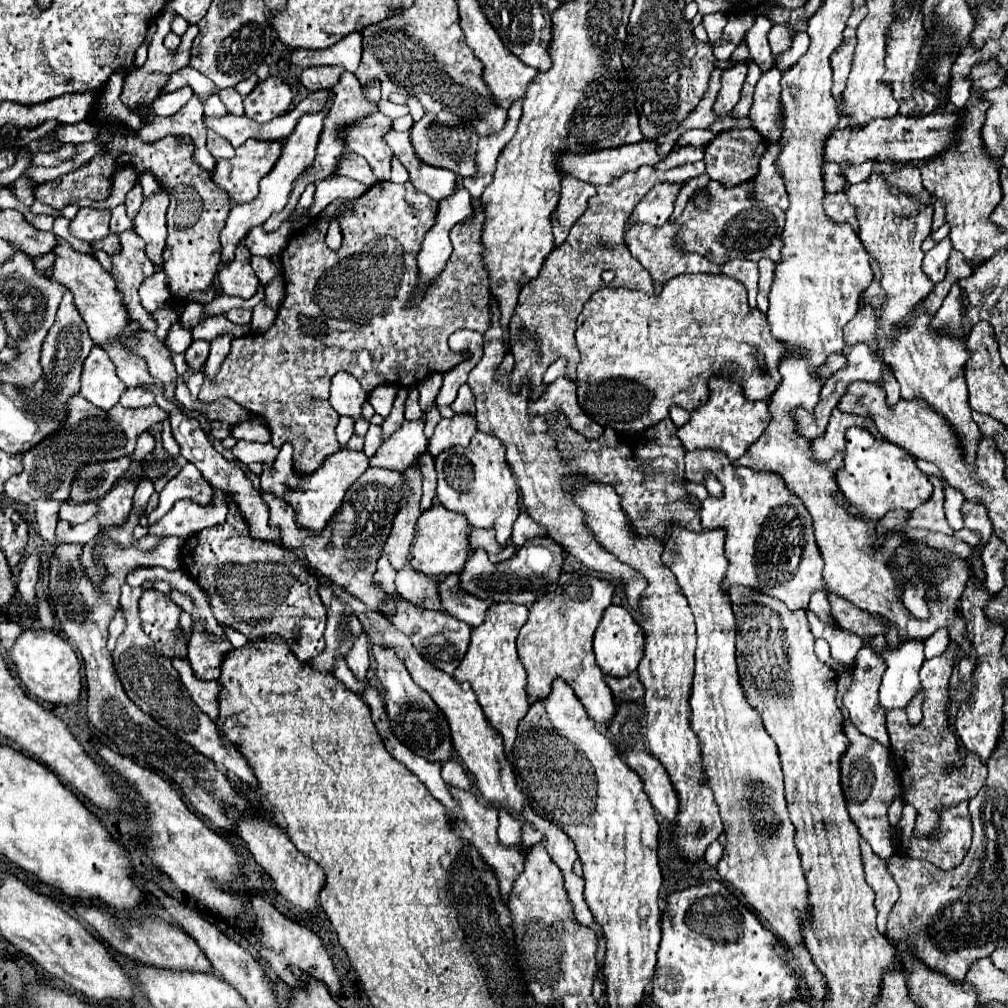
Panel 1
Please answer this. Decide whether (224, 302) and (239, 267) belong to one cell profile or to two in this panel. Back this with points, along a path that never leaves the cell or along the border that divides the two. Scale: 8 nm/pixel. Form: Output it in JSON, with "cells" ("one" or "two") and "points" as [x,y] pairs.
{"cells":"two","points":[[220,292],[230,296],[237,296],[241,299],[248,300],[256,294],[258,286],[261,283]]}

